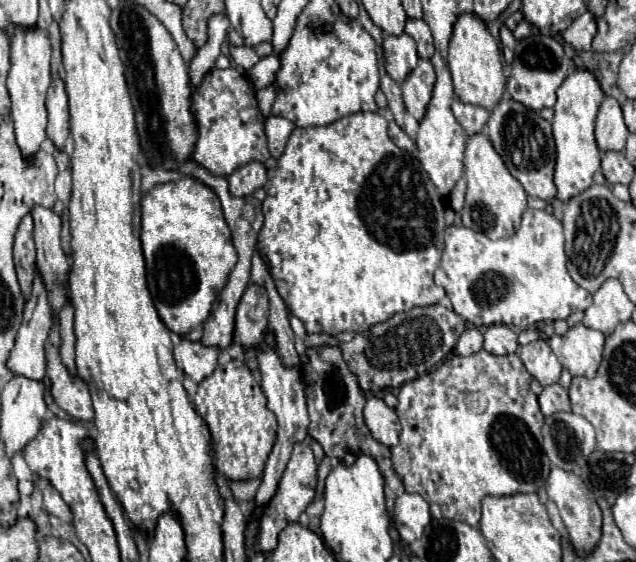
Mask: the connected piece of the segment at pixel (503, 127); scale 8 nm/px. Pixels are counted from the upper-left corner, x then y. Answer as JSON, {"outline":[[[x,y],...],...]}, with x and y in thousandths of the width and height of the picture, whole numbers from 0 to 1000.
{"outline":[[[791,174],[772,199],[769,217],[763,224],[763,238],[778,260],[781,274],[791,281],[797,302],[822,327],[825,342],[838,352],[866,356],[876,338],[869,327],[869,299],[873,299],[873,253],[866,242],[866,221],[847,206],[847,199],[825,192],[822,185]]]}

